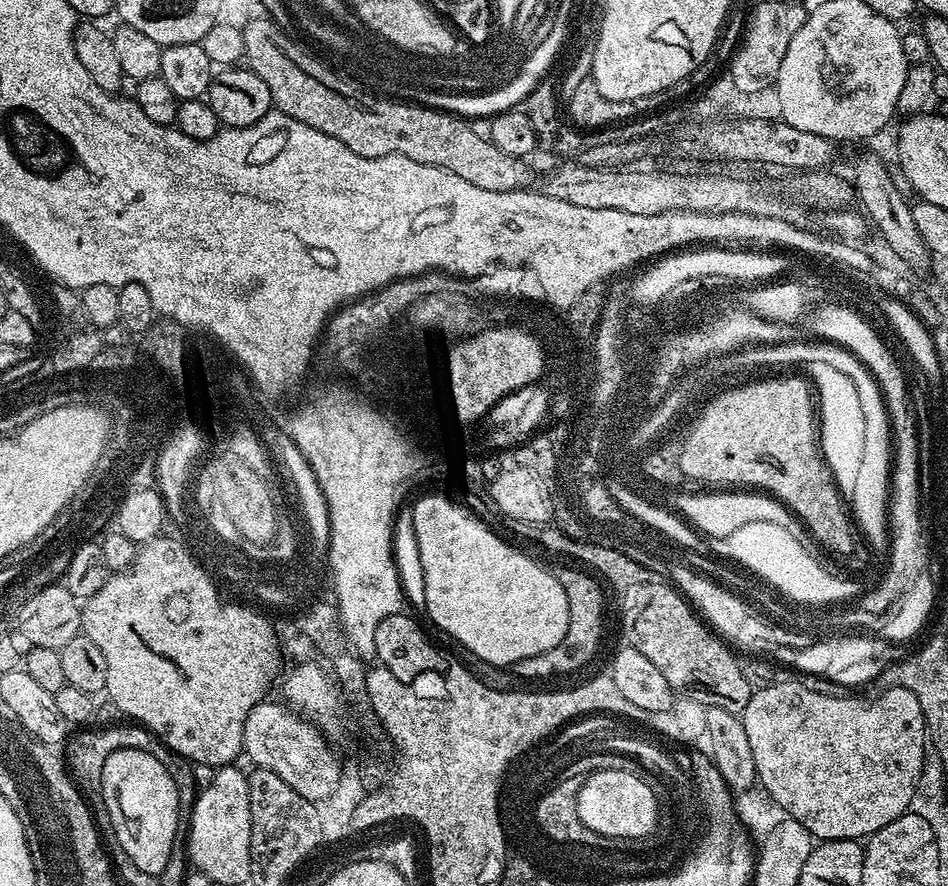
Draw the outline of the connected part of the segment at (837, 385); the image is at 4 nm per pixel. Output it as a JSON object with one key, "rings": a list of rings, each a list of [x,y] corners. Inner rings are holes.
{"rings":[[[810,362],[806,366],[807,375],[814,385],[818,397],[818,439],[820,451],[832,471],[832,480],[838,492],[845,498],[854,494],[854,485],[858,479],[858,469],[862,463],[862,442],[866,438],[866,422],[862,422],[861,404],[858,393],[854,391],[854,382],[846,378],[839,370],[834,370],[826,362]]]}

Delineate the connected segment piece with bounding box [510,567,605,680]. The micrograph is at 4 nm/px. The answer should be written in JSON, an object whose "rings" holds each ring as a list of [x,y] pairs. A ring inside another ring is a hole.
{"rings":[[[579,567],[576,568],[564,568],[561,572],[557,571],[555,573],[556,580],[564,587],[568,595],[566,638],[562,638],[562,642],[558,642],[558,646],[554,646],[554,650],[546,650],[534,658],[526,658],[511,665],[510,671],[515,676],[543,680],[555,677],[555,672],[576,672],[579,668],[586,667],[591,662],[592,655],[599,650],[600,635],[604,632],[605,589],[595,575],[592,575],[593,577],[587,576],[586,573],[579,572],[579,570],[584,570]]]}

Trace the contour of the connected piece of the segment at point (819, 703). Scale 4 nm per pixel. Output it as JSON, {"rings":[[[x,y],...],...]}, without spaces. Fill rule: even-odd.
{"rings":[[[780,680],[772,682],[765,689],[753,691],[750,702],[746,702],[742,719],[746,726],[746,739],[750,742],[750,751],[754,753],[754,766],[756,767],[756,779],[759,787],[765,788],[770,797],[782,806],[788,818],[802,822],[806,830],[817,841],[826,840],[858,840],[872,836],[882,826],[890,826],[894,818],[904,815],[909,811],[914,790],[918,786],[919,776],[923,772],[926,761],[924,754],[924,744],[926,748],[926,729],[924,727],[924,715],[922,706],[918,706],[918,698],[910,694],[910,690],[905,688],[883,689],[881,696],[876,696],[873,700],[863,700],[860,696],[849,694],[846,697],[836,697],[830,694],[815,693],[807,683],[799,684],[796,680]]]}

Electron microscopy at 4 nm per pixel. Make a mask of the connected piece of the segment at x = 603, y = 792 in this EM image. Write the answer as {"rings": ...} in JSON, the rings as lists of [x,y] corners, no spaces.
{"rings":[[[602,770],[585,777],[584,784],[577,792],[576,808],[578,818],[590,831],[613,838],[625,836],[628,840],[640,842],[655,832],[661,819],[656,802],[657,794],[641,778],[634,778],[625,771]]]}

